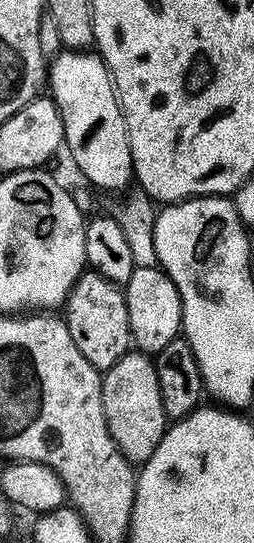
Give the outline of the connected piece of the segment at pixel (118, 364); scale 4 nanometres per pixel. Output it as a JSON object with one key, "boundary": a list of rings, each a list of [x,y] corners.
{"boundary":[[[129,349],[125,355],[118,357],[109,371],[103,372],[100,388],[102,389],[102,409],[106,413],[106,425],[110,429],[110,437],[114,437],[116,447],[133,465],[143,465],[158,449],[164,432],[170,426],[170,418],[163,408],[162,394],[158,385],[156,364],[151,354],[139,349]]]}

